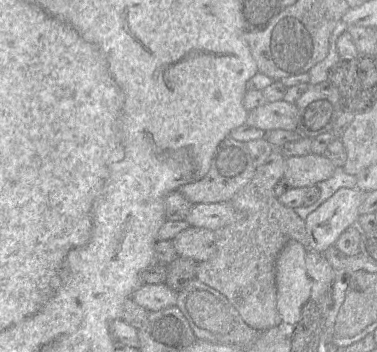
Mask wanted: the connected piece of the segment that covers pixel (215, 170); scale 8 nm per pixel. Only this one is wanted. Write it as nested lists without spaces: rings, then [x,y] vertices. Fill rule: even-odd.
[[[228,136],[218,145],[207,174],[201,179],[191,181],[175,191],[180,191],[193,205],[229,202],[250,182],[255,171],[256,166],[246,143]]]

